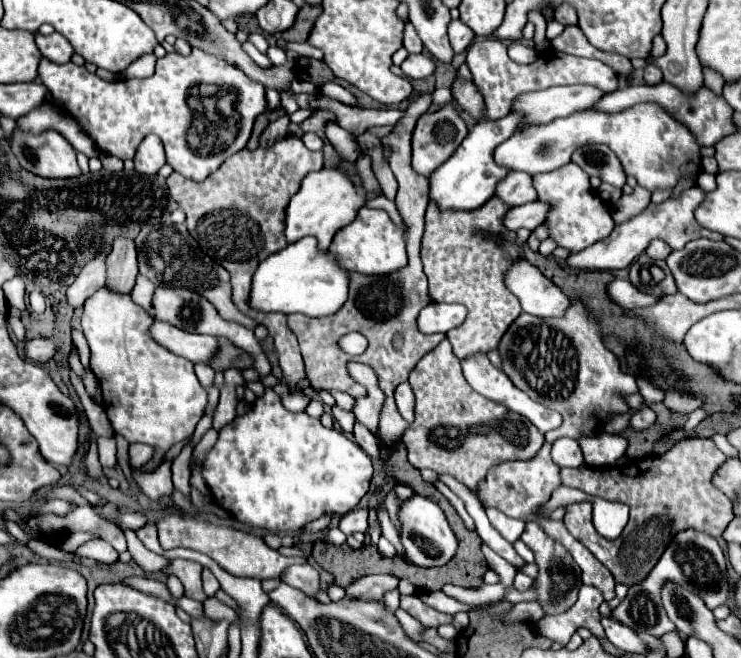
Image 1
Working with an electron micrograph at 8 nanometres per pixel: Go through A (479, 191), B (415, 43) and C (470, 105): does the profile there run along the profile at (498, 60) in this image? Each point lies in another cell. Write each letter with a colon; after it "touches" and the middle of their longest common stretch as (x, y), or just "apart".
A: touches (497, 118)
B: apart
C: touches (481, 95)

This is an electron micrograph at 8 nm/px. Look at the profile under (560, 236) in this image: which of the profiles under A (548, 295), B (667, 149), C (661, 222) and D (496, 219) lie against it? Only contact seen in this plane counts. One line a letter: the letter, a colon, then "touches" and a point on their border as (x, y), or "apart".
A: apart
B: touches (554, 169)
C: touches (595, 242)
D: apart

